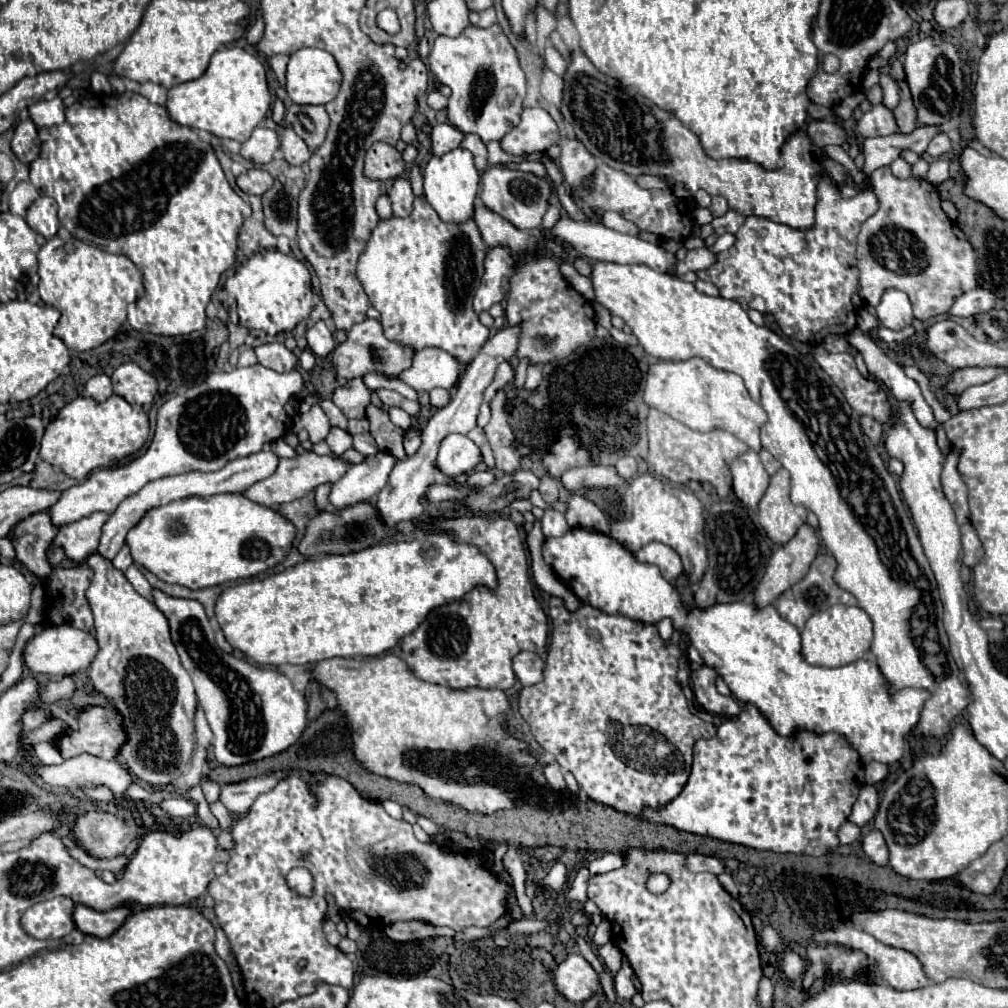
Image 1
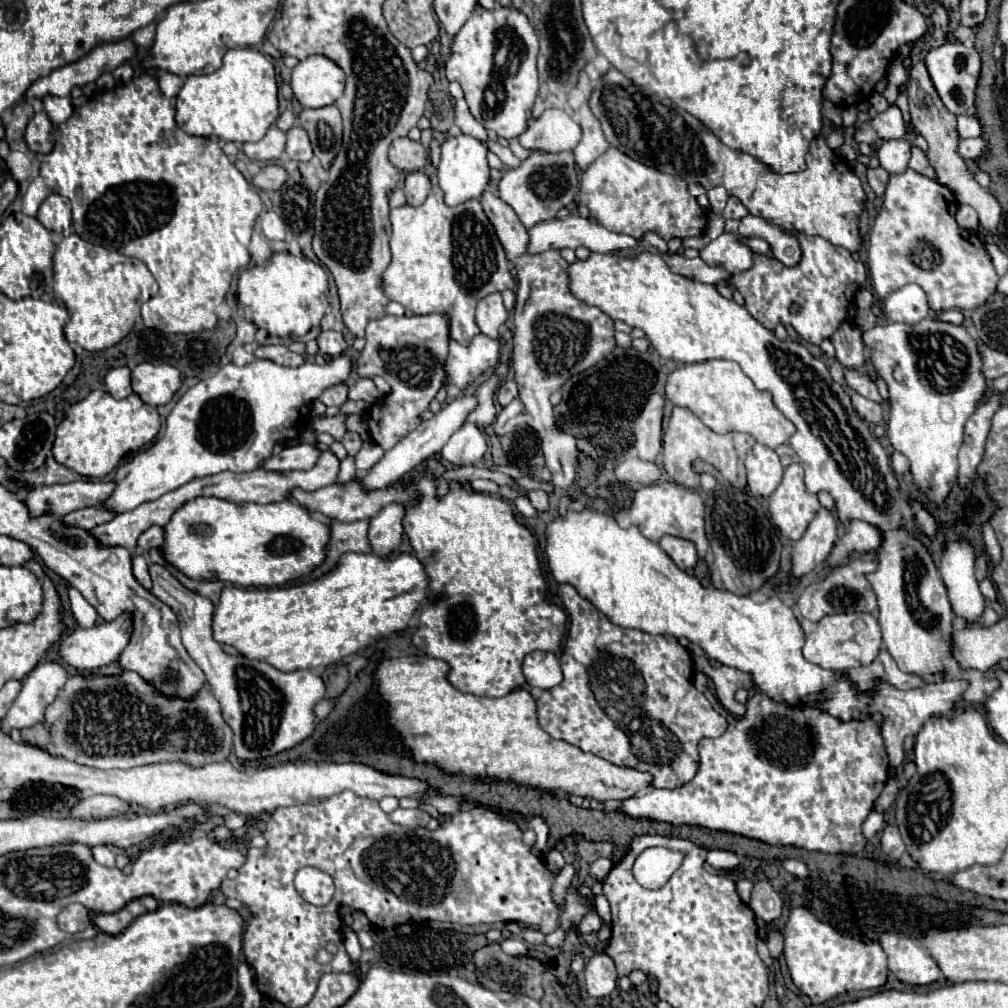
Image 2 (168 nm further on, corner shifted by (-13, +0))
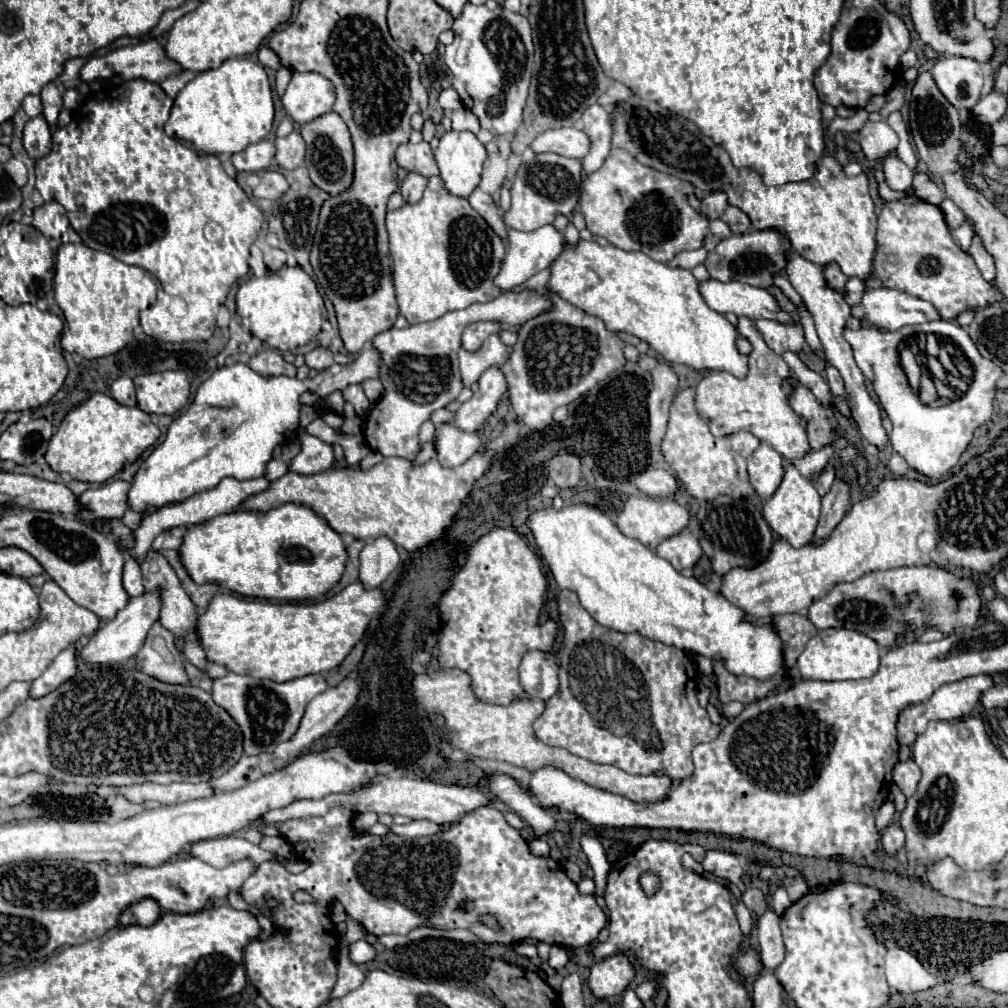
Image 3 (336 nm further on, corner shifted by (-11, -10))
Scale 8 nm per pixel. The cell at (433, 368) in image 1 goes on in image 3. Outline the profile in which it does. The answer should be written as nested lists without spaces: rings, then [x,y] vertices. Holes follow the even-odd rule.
[[[492,334],[476,352],[468,352],[460,348],[458,362],[460,374],[466,388],[470,388],[488,368],[500,368],[508,360],[506,346],[498,340],[498,334]]]

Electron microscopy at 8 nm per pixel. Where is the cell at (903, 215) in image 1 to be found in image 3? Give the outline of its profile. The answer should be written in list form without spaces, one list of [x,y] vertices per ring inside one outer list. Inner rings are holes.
[[[906,194],[902,200],[884,204],[878,216],[876,242],[874,276],[880,286],[928,300],[944,320],[954,320],[964,310],[980,310],[1004,300],[998,284],[984,280],[974,258],[952,240],[942,210],[930,202]]]

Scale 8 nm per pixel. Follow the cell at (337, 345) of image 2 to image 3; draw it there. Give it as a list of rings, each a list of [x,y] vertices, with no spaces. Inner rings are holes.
[[[318,346],[306,354],[306,364],[308,364],[308,368],[314,368],[314,370],[326,370],[334,364],[334,356],[328,348]]]

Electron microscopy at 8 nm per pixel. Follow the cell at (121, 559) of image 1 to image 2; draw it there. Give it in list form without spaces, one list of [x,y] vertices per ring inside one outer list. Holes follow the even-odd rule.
[[[152,526],[148,528],[140,540],[138,540],[138,546],[136,546],[136,554],[146,554],[150,548],[160,548],[164,544],[164,530],[160,526]]]

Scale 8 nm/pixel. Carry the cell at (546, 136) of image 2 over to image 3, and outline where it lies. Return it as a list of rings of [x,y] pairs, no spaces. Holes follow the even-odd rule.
[[[556,128],[556,130],[546,130],[534,138],[530,148],[536,154],[542,152],[554,152],[560,156],[568,158],[584,158],[590,148],[588,136],[580,128]]]

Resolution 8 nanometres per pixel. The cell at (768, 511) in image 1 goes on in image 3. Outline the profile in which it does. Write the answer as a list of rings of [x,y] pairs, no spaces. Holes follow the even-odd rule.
[[[784,466],[784,480],[774,492],[774,496],[764,504],[764,518],[768,520],[770,528],[784,540],[788,540],[794,548],[802,548],[814,538],[814,530],[820,518],[820,496],[810,480],[806,480],[794,466]]]

